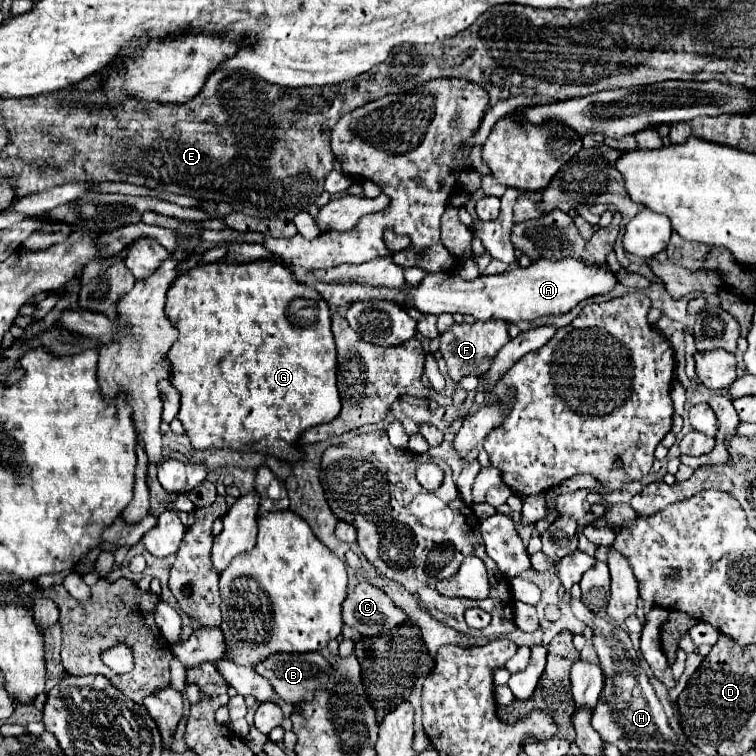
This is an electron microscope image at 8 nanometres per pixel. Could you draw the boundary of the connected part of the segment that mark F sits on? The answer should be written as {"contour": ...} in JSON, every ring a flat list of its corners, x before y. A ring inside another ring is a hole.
{"contour":[[463,321,463,323,453,323,445,333,441,333,439,353,447,363,449,379,455,381,455,393,453,393,455,405,461,405,467,397,467,391,463,391,459,381,467,375,481,377,483,369,487,369,487,361,491,361,491,357,495,357,495,351,499,351,507,341,509,341,509,333,505,321,475,321,473,325]]}

